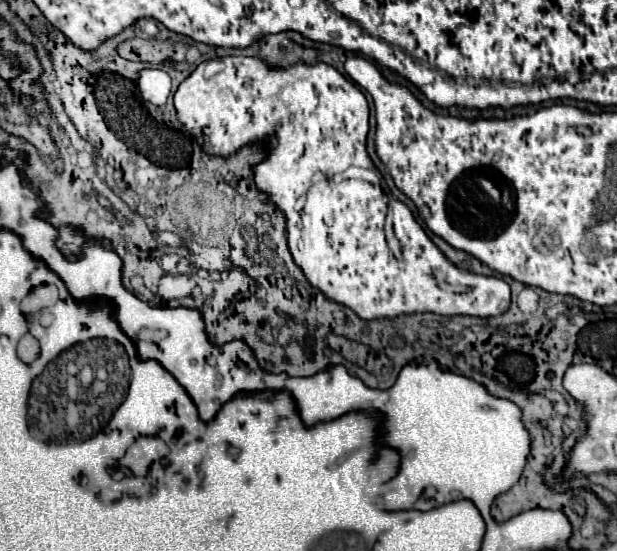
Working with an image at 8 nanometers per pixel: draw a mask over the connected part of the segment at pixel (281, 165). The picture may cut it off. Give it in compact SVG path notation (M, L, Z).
M228 56L222 60L208 60L202 62L176 90L174 94L174 106L178 112L178 120L190 130L190 134L198 140L198 144L214 156L226 156L226 154L234 154L234 150L238 150L240 146L246 146L250 142L256 142L258 138L266 138L266 134L278 134L278 142L274 142L274 150L270 150L266 162L258 164L254 168L254 180L258 182L258 190L266 192L270 196L270 202L274 202L284 214L286 214L286 222L288 222L288 246L290 252L294 256L294 262L302 268L302 272L306 274L308 282L322 290L330 300L340 302L348 308L352 308L360 318L364 320L374 320L374 318L394 318L400 314L412 314L412 312L434 312L434 314L442 314L442 316L454 316L454 314L468 314L468 316L498 316L502 312L508 310L510 306L510 286L502 280L502 278L494 278L494 276L480 276L480 274L470 274L466 270L456 268L454 264L450 264L446 260L446 256L432 244L432 240L426 236L426 232L422 230L422 226L414 220L412 212L408 210L406 204L394 200L392 202L392 210L394 210L394 234L402 246L402 254L404 260L396 260L394 254L388 250L386 240L384 240L384 218L386 218L386 210L390 206L390 196L384 187L384 180L372 164L372 160L368 158L366 152L366 136L369 132L370 108L366 96L360 92L360 88L348 80L346 76L342 76L336 68L328 66L328 64L296 64L290 70L268 70L264 66L264 62L258 62L258 58L242 58L242 56Z

